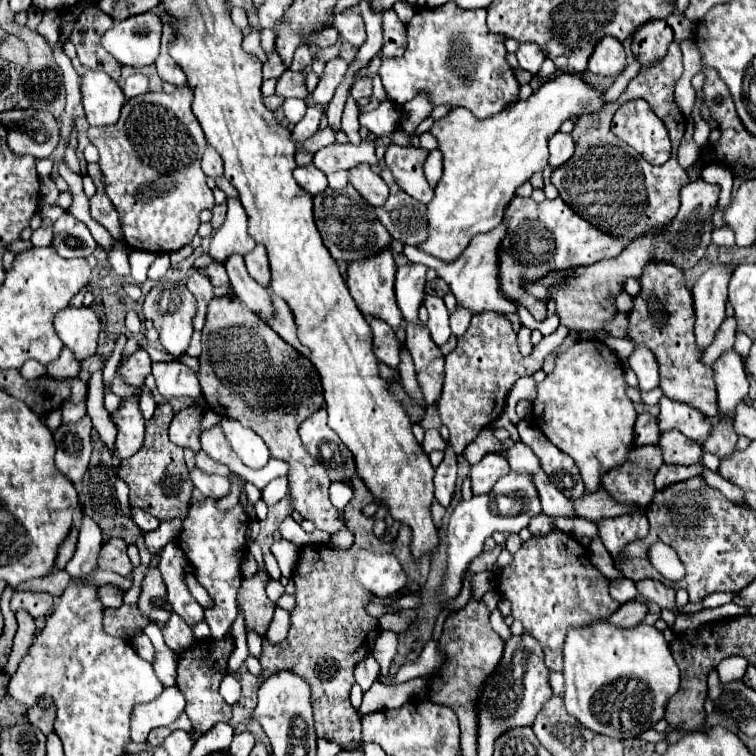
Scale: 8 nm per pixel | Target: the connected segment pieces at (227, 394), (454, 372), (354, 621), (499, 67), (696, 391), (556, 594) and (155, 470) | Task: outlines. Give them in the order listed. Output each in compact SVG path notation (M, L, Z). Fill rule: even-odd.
M224 295L214 297L208 305L206 325L202 329L198 379L202 395L212 411L222 417L238 419L262 437L272 457L290 463L288 481L292 507L302 515L302 519L314 521L318 529L330 535L338 533L344 523L340 519L340 509L336 509L328 499L328 487L332 481L324 465L308 455L298 437L298 425L324 405L322 385L318 383L318 373L310 361L282 341L270 325L254 317L238 297ZM232 387L240 387L242 391L234 391ZM256 387L260 387L260 407L252 407L250 401L250 397L256 397Z
M482 311L472 317L468 331L458 337L456 349L446 355L444 389L440 399L436 401L440 419L450 431L450 443L456 455L460 455L484 427L488 427L502 415L506 407L506 397L514 383L520 377L532 375L534 371L542 369L544 357L550 355L566 339L566 335L568 329L562 329L560 325L552 335L544 337L538 347L534 347L534 353L522 357L510 321L496 315L494 311Z
M350 477L350 487L354 491L354 497L344 507L344 517L346 517L346 529L354 535L354 545L342 555L316 551L314 559L298 559L294 571L296 607L290 611L288 637L280 645L262 649L262 657L260 657L262 679L268 679L276 671L288 669L310 683L316 735L326 737L328 741L336 741L342 749L350 741L360 741L360 717L356 709L350 705L348 695L354 685L354 667L374 651L374 641L380 629L378 619L366 613L366 605L376 595L364 589L362 585L358 585L358 581L354 581L356 553L360 549L372 549L376 553L384 553L384 551L394 553L408 581L416 583L418 591L424 587L430 571L430 557L424 557L420 563L414 563L410 555L410 547L408 547L410 529L400 527L398 537L394 541L374 537L372 519L360 513L362 503L370 501L370 493L360 477Z
M448 1L448 3L440 5L440 7L422 7L422 9L418 9L416 15L408 21L406 27L408 27L408 47L406 47L404 55L402 55L402 57L384 57L384 55L378 55L378 57L382 59L382 65L380 65L380 69L378 69L378 75L380 75L380 79L382 79L382 85L384 85L386 93L388 93L388 99L390 99L392 103L404 105L404 103L408 103L410 99L414 99L418 93L426 93L426 95L430 97L430 103L432 103L432 105L466 107L466 109L472 111L478 119L486 119L486 117L490 117L490 115L502 111L508 103L518 101L520 83L518 83L516 77L514 77L514 69L506 63L506 53L508 53L506 47L504 47L506 37L504 37L504 35L496 35L496 33L492 33L492 31L486 27L486 9L470 9L470 11L468 11L468 9L460 9L458 5L454 5L452 1Z
M650 263L640 277L642 293L634 297L634 309L630 311L630 339L638 345L646 345L660 365L660 389L662 393L680 403L688 403L706 417L718 413L716 385L712 379L712 367L700 363L700 351L694 345L694 309L692 295L684 285L684 275L670 263Z
M552 531L542 539L530 539L522 543L522 547L514 555L512 565L506 567L496 581L498 581L498 587L496 587L498 593L510 599L512 603L512 617L520 619L524 623L524 629L530 631L530 635L534 635L542 643L546 665L552 671L562 671L564 667L562 647L564 647L566 631L570 629L570 625L588 625L588 623L594 623L596 619L608 619L620 607L620 603L614 601L608 593L608 579L590 563L588 551L580 543L576 543L572 535L562 531Z
M170 403L156 405L152 419L146 421L146 439L144 445L132 457L122 461L118 477L130 487L130 505L144 509L158 517L160 521L184 519L188 515L190 499L192 499L192 481L190 471L184 463L184 449L174 445L168 439L168 425L174 417Z

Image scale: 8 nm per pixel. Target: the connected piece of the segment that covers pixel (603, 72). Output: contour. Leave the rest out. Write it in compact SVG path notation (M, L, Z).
M602 37L602 41L596 43L594 53L588 61L588 73L594 75L604 87L608 87L624 71L624 67L626 53L620 41L616 37Z

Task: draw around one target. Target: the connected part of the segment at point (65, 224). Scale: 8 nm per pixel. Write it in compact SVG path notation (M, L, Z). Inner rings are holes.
M64 213L54 223L52 247L66 259L90 257L96 249L96 241L84 223L76 221L70 213Z

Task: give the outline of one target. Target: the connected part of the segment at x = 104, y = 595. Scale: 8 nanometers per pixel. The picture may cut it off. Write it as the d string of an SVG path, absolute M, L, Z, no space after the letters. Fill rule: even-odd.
M102 585L100 591L98 591L98 597L100 597L100 601L104 603L104 607L108 607L108 603L118 603L118 605L124 603L124 601L122 601L124 591L118 589L116 585Z

